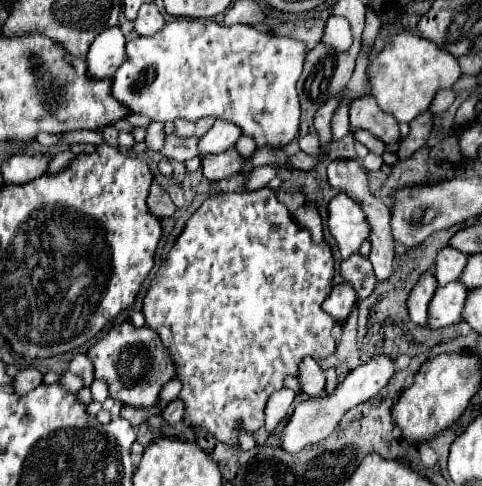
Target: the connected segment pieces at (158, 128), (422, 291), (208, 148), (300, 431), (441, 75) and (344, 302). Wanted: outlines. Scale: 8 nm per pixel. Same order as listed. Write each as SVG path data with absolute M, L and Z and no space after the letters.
M152 122L150 126L148 126L148 130L146 130L148 134L146 134L146 144L148 144L148 148L150 150L154 150L154 152L160 152L162 150L162 146L164 146L164 124L160 124L160 122Z
M424 272L418 278L416 286L410 290L406 306L408 306L408 314L414 324L420 324L420 326L426 324L426 310L428 310L428 302L434 290L436 290L436 278L430 272Z
M216 120L214 126L200 138L200 156L204 154L220 154L234 146L234 142L242 136L236 124L226 120Z
M378 356L378 358L372 358L370 362L354 368L344 380L340 380L336 390L330 394L330 398L324 398L324 394L322 394L320 398L310 398L310 400L300 402L294 408L294 414L290 416L288 424L278 434L280 448L288 454L296 454L296 452L304 450L306 446L312 446L312 444L318 444L320 440L326 440L332 432L336 432L342 416L350 408L354 408L354 406L370 400L372 396L376 396L386 386L386 382L390 380L392 374L394 374L394 368L390 364L390 358Z
M406 30L394 32L368 64L370 96L380 104L382 112L392 114L398 122L412 122L420 112L426 112L436 90L450 88L458 78L460 66L454 56Z
M338 284L332 288L330 296L322 302L324 312L328 312L334 320L344 322L352 310L352 306L356 304L356 292L352 290L350 284Z

